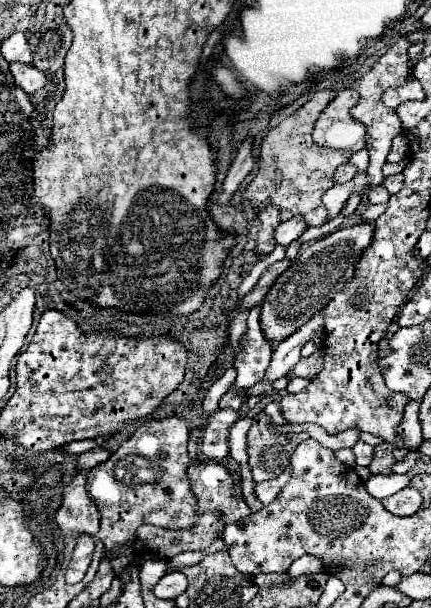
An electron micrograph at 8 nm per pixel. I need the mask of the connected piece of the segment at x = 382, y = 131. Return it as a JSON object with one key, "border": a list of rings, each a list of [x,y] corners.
{"border":[[[398,41],[396,45],[392,45],[380,59],[378,63],[360,79],[352,85],[352,89],[356,89],[360,93],[360,101],[358,105],[350,111],[350,115],[364,123],[366,125],[366,149],[370,153],[370,165],[368,165],[368,175],[370,175],[370,187],[364,189],[362,197],[368,195],[368,191],[374,187],[374,185],[380,185],[384,181],[384,175],[382,175],[382,165],[386,163],[386,155],[390,153],[390,147],[392,147],[392,139],[402,131],[402,125],[400,125],[400,119],[396,115],[394,109],[386,107],[382,103],[382,93],[388,89],[388,87],[402,87],[408,77],[410,77],[410,67],[408,67],[408,47],[410,47],[410,41]]]}

